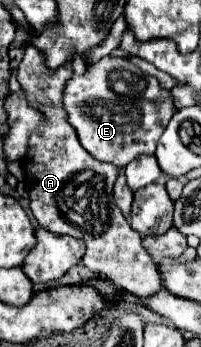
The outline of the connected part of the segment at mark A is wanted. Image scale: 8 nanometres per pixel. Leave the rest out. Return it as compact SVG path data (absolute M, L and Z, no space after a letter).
M25 48L17 80L25 90L29 104L41 110L45 116L45 124L31 134L25 156L31 212L43 228L55 234L69 234L85 240L87 252L83 256L83 264L97 276L115 280L119 288L137 298L153 296L159 292L159 288L163 288L157 266L143 248L143 238L133 232L113 198L113 184L119 176L119 170L113 164L95 160L87 150L83 150L75 130L65 118L61 94L65 82L71 76L73 64L65 64L63 68L55 68L55 72L51 72L51 68L43 68L43 56L39 56L37 48Z

